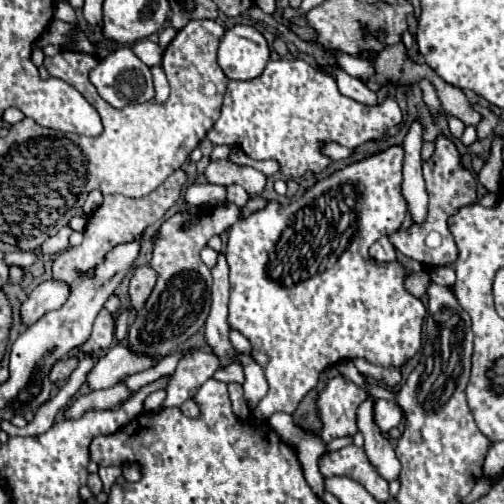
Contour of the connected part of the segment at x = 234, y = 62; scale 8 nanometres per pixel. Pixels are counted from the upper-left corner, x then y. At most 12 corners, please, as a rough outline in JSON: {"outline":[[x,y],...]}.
{"outline":[[252,25],[220,39],[218,63],[228,79],[254,79],[268,43]]}

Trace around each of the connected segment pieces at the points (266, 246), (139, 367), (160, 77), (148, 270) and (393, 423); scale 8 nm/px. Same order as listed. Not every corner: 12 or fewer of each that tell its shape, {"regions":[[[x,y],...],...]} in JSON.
{"regions":[[[402,147],[230,227],[228,323],[270,357],[254,417],[320,371],[406,367],[426,309],[368,247]],[[126,345],[100,355],[86,373],[92,391],[106,389],[158,361],[134,357]],[[152,67],[156,103],[164,103],[170,95],[168,79],[162,67]],[[136,267],[130,279],[130,303],[140,309],[154,289],[152,267]],[[378,399],[374,417],[384,433],[398,427],[404,411],[394,401]]]}

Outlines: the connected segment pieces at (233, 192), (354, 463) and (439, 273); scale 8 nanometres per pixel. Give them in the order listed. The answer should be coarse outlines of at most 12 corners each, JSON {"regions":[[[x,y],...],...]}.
{"regions":[[[228,185],[228,201],[244,209],[248,193],[240,185]],[[356,445],[324,453],[324,477],[350,477],[380,503],[388,481]],[[452,267],[432,269],[430,277],[438,285],[452,287],[456,281]]]}

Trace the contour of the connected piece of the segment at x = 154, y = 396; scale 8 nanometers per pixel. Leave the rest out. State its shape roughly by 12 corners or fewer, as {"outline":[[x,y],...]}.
{"outline":[[166,390],[150,394],[144,401],[146,411],[157,410],[166,398]]}

